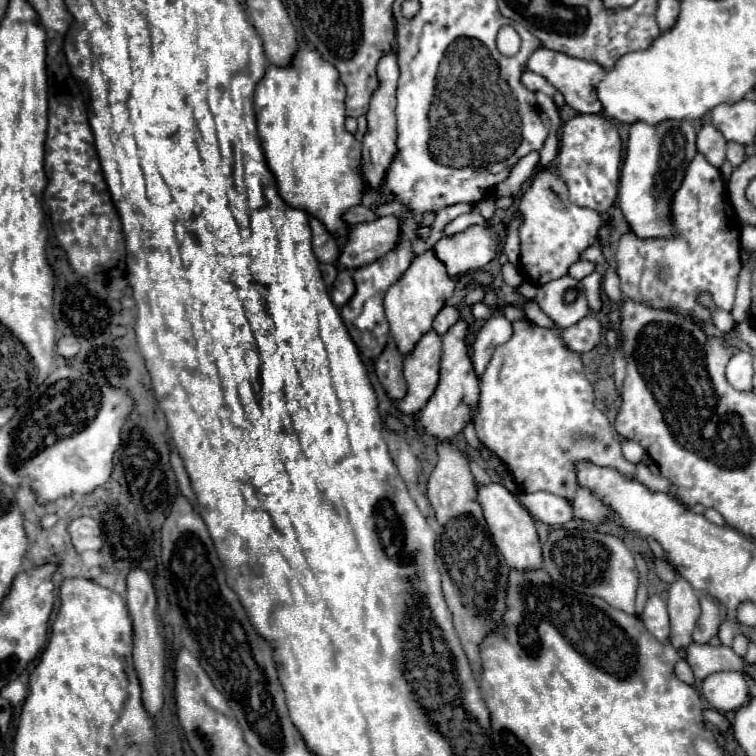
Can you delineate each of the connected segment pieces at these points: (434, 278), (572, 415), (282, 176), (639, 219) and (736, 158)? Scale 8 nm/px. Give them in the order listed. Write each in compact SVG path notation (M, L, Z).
M425 250L421 256L411 260L411 266L405 274L387 290L385 294L385 314L393 332L393 340L397 342L403 354L409 354L419 338L431 330L431 322L437 312L445 306L445 302L453 296L455 280L445 272L445 264L437 260L433 250Z
M515 320L513 322L513 336L509 338L507 344L501 344L493 350L493 356L491 356L491 362L485 370L485 374L481 376L479 380L479 388L481 388L481 396L479 396L479 404L477 404L477 416L473 418L475 422L475 430L477 430L477 438L489 448L493 450L501 462L507 466L509 474L513 476L515 484L523 490L523 492L537 492L537 490L545 490L545 492L551 492L551 494L557 494L565 500L573 500L575 492L577 492L577 480L575 480L575 468L573 464L577 460L591 460L599 466L613 466L617 468L619 472L623 472L625 476L629 478L635 478L635 466L631 462L627 462L621 454L621 448L619 448L619 440L613 436L613 428L607 420L607 416L593 404L595 402L595 394L593 394L593 386L589 384L589 380L585 378L583 374L583 362L581 362L581 356L571 352L569 348L565 348L565 344L561 342L561 328L559 326L553 326L553 328L543 328L543 326L537 326L533 322L527 322L527 320Z
M301 38L291 64L269 64L255 88L257 128L281 198L317 216L333 234L345 232L347 224L341 222L339 216L343 210L359 204L365 192L365 180L357 170L361 144L345 130L343 100L345 86L339 80L337 68Z
M663 120L655 126L633 122L629 130L625 160L621 168L619 206L629 228L639 238L667 238L671 236L669 206L673 190L679 188L689 162L693 160L695 128L689 120Z
M727 142L727 160L729 160L733 166L739 166L739 164L745 160L745 148L743 148L743 144Z

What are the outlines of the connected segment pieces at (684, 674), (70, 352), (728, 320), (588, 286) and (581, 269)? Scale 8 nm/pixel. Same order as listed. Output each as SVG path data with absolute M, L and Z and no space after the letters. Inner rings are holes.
M679 660L675 664L675 676L685 682L685 684L695 684L695 678L693 678L693 670L689 668L689 664L685 660Z
M63 336L57 342L57 352L65 358L73 358L79 352L79 340L75 336Z
M715 310L715 312L713 312L713 322L715 322L717 330L721 332L721 336L729 334L729 332L733 330L733 326L735 326L733 316L731 316L729 312L723 312L723 310Z
M593 272L591 276L583 278L583 288L587 292L587 300L589 300L589 306L593 310L599 310L601 308L601 294L599 294L599 288L601 288L601 274Z
M575 262L575 264L569 268L569 274L571 274L573 278L581 280L583 276L587 276L587 274L593 272L593 270L595 270L595 264L591 264L591 262Z

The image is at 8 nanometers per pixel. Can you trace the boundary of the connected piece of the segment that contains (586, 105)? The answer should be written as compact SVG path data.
M545 46L537 48L531 54L527 66L529 66L531 72L537 72L537 74L545 76L565 96L565 102L571 108L575 108L577 112L581 112L581 114L599 114L601 112L601 102L597 100L595 84L605 76L603 66L587 62L587 60L577 60L573 56L565 56L563 52L553 52L553 50L545 48Z

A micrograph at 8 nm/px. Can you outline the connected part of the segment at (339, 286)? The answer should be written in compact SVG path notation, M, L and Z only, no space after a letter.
M341 270L337 274L337 280L333 282L333 286L329 288L329 296L333 300L333 304L337 308L341 308L355 292L355 284L353 284L353 278L351 278L351 272L349 270Z

